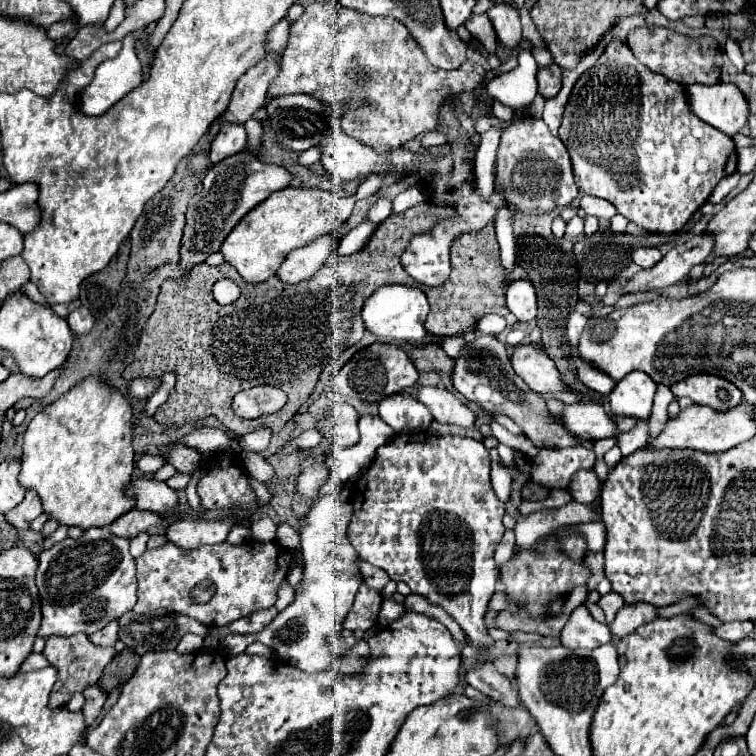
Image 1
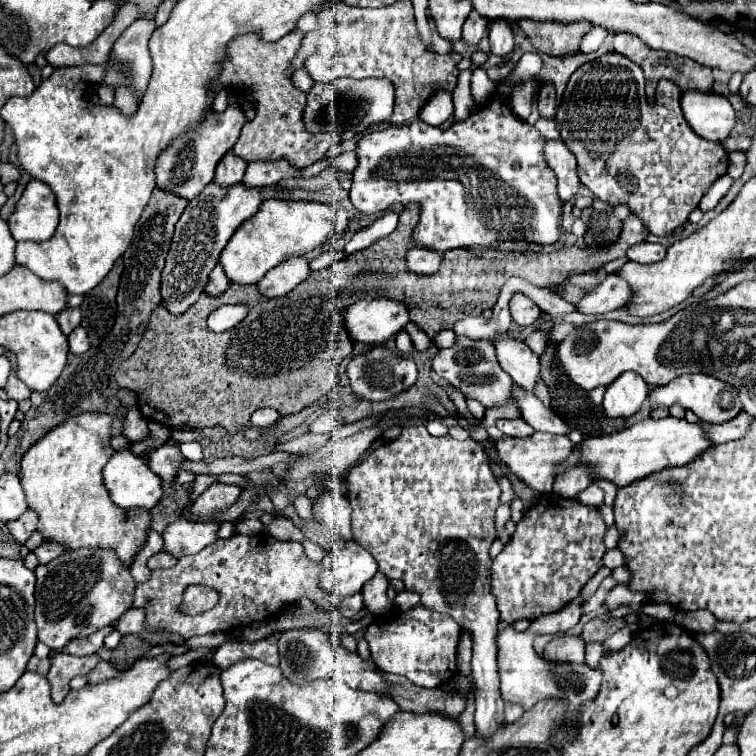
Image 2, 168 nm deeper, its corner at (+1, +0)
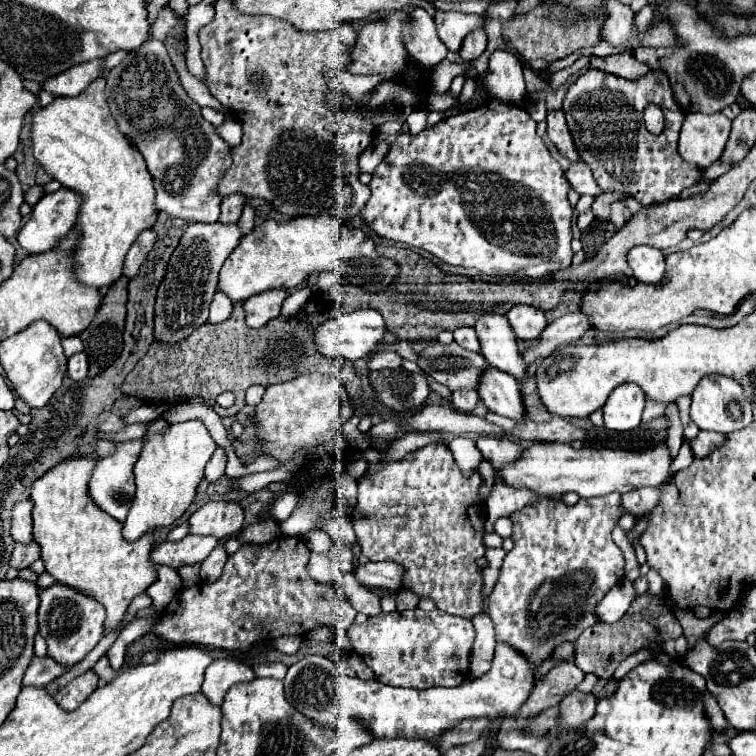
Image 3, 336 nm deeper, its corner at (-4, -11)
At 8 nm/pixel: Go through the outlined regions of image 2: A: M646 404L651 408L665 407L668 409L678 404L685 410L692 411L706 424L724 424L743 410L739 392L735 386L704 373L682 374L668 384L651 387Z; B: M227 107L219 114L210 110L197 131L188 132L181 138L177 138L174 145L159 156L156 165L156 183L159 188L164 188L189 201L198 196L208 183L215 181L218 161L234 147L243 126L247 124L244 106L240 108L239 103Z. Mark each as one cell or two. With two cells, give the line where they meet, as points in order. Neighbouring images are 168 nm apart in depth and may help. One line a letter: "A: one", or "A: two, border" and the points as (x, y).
A: one
B: one

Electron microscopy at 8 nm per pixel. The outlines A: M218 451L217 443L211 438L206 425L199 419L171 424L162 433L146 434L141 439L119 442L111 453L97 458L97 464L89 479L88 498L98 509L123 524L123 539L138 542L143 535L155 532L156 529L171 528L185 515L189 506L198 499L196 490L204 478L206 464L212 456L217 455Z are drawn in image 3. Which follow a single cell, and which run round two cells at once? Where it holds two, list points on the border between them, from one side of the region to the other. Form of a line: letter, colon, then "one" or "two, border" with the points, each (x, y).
A: two, border (144, 438), (137, 460), (133, 466), (135, 491), (123, 524)

